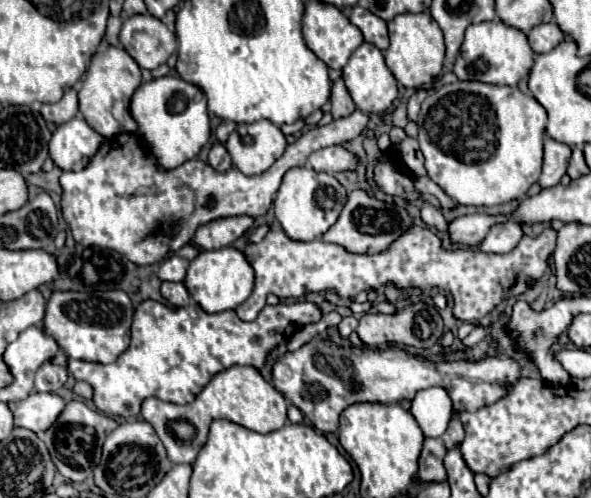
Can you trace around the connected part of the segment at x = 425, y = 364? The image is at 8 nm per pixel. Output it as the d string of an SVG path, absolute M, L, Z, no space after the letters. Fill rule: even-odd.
M310 341L298 351L284 355L284 379L272 379L276 389L282 391L304 417L322 433L334 433L338 429L338 415L354 403L400 403L412 401L416 391L428 387L442 387L448 391L454 413L478 411L484 405L492 405L508 395L510 385L520 379L520 363L506 357L484 357L480 361L442 361L432 363L426 357L410 355L408 351L390 345L388 349L356 349L340 347L332 341Z

